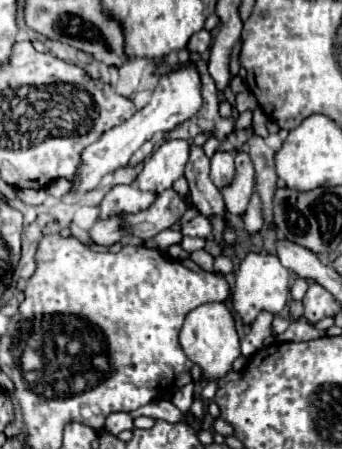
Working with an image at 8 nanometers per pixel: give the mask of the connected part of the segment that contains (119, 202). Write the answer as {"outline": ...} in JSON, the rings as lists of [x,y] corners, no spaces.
{"outline":[[[134,184],[130,186],[114,186],[98,204],[100,220],[120,216],[120,214],[134,214],[138,210],[146,210],[150,202],[154,202],[156,194],[142,192]]]}

